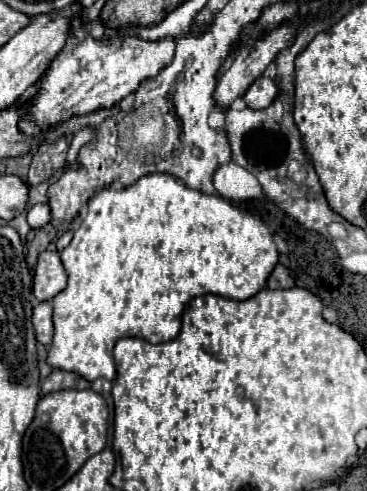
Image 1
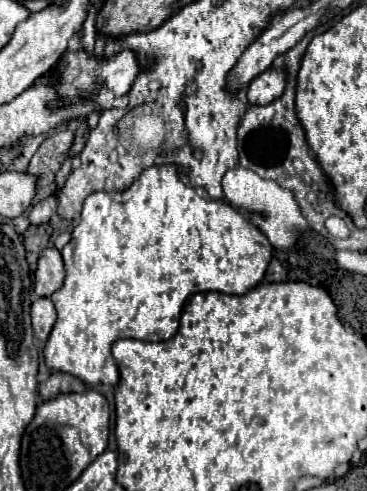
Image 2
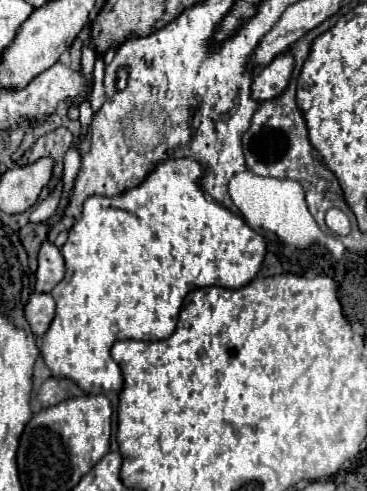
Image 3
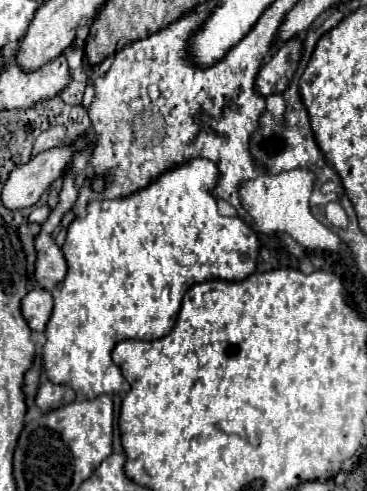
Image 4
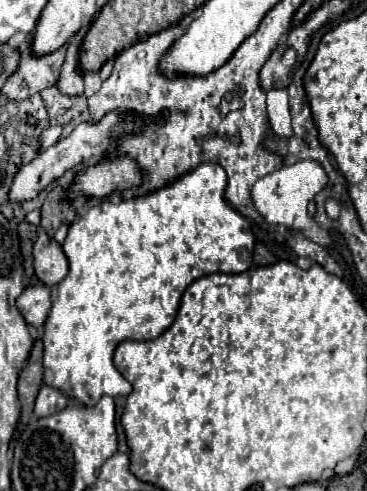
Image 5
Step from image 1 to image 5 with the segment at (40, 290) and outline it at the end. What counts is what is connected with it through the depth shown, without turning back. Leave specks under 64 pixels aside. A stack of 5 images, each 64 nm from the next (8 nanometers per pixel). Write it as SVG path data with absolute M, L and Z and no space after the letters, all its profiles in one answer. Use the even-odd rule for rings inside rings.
M40 234L34 242L34 270L46 286L58 284L68 274L68 260L62 246L48 234Z

